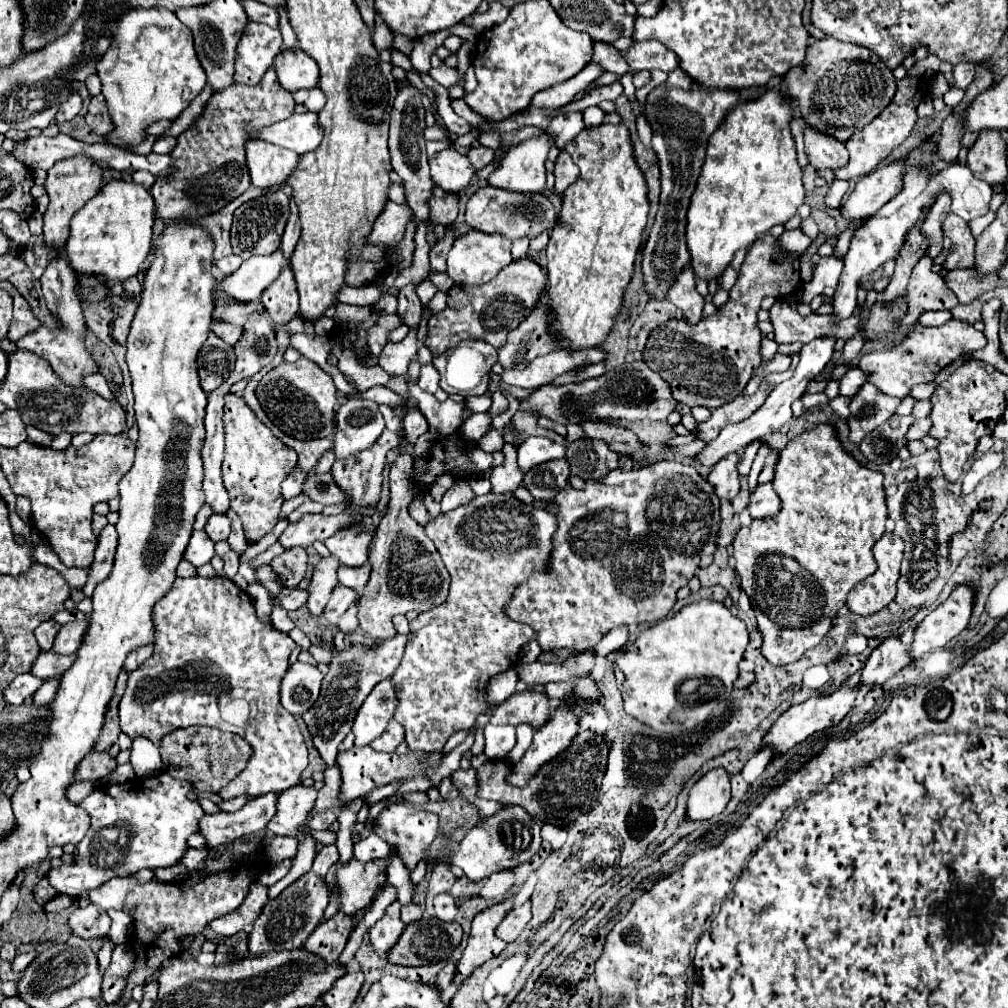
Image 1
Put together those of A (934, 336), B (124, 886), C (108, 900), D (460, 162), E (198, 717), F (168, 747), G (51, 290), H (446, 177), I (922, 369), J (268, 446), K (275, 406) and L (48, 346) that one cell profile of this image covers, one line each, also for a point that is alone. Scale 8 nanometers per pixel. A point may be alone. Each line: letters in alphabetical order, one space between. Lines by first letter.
A I
B C
D H
E
F
G L
J
K

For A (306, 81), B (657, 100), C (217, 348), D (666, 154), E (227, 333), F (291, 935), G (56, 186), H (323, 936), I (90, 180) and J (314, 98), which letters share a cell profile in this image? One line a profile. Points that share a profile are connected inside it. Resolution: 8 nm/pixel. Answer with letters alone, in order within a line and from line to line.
A
B D
C
E
F
G I
H
J

